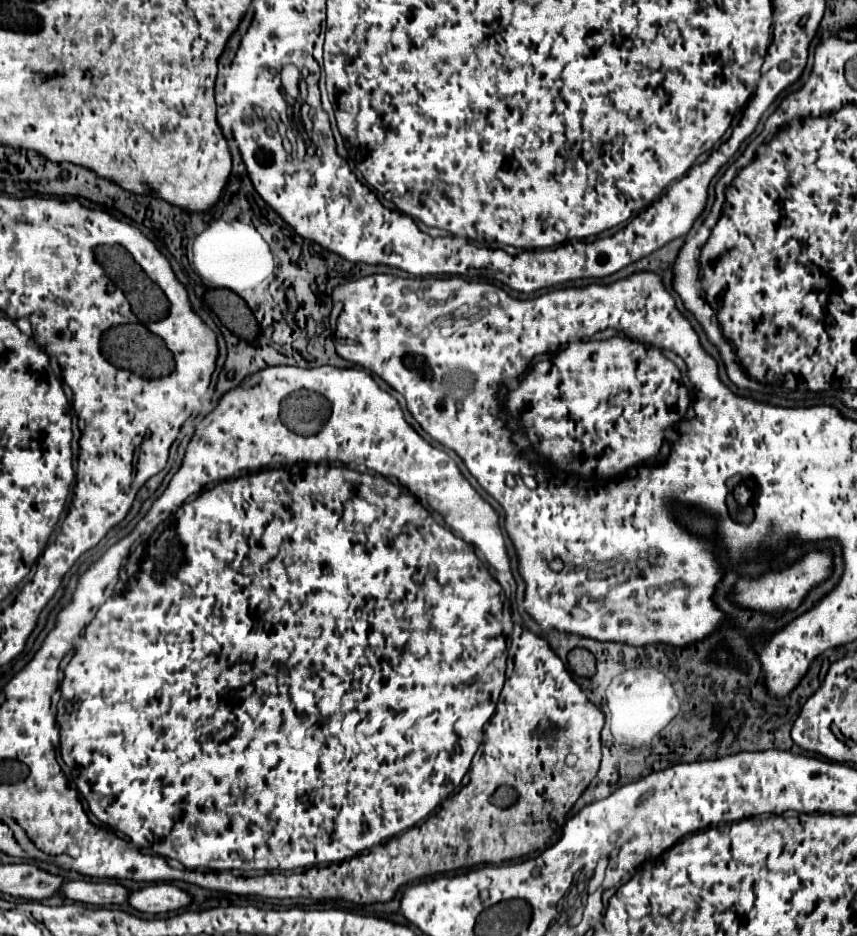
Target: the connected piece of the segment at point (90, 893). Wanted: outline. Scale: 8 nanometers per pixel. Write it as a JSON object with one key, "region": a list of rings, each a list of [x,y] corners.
{"region":[[[68,881],[60,895],[94,905],[94,907],[108,907],[108,905],[122,905],[130,897],[130,889],[120,883],[96,883],[96,881]]]}

